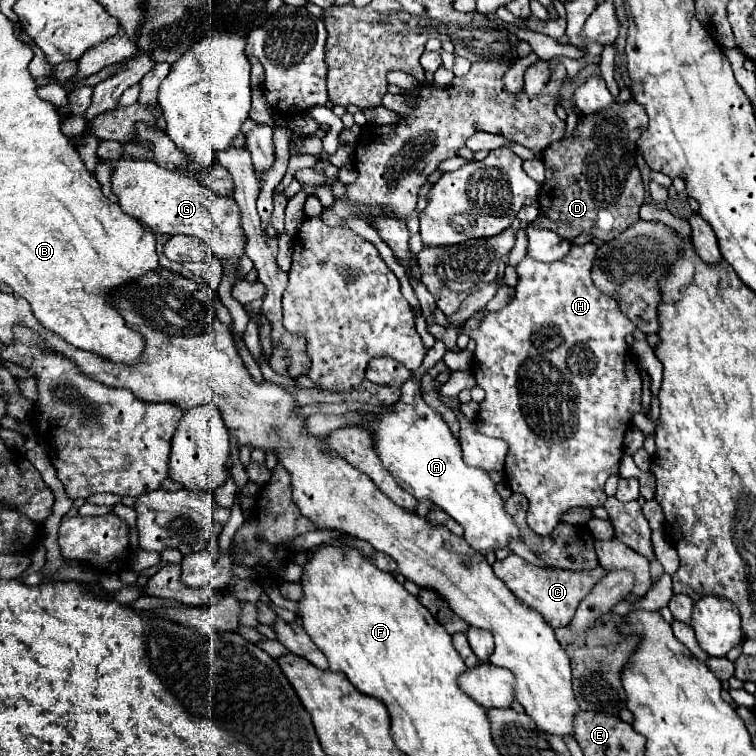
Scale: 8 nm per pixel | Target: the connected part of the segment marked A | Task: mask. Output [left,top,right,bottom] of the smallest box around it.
[367,341,521,555]

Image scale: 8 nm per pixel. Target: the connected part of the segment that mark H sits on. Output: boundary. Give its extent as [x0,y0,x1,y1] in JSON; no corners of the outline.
[469,243,643,535]

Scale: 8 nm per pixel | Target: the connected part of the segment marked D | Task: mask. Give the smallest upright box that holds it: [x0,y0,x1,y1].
[533,101,647,241]

